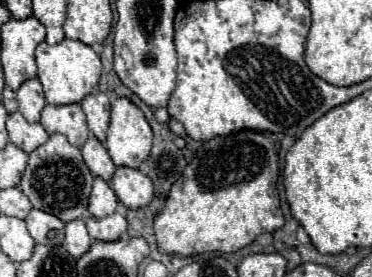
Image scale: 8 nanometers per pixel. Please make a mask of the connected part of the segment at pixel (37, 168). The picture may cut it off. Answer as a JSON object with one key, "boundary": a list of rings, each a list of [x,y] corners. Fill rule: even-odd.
{"boundary":[[[51,134],[51,138],[45,144],[41,144],[37,150],[29,154],[29,162],[21,176],[19,188],[31,200],[33,208],[45,210],[61,218],[63,222],[71,222],[81,218],[83,212],[87,210],[91,184],[93,184],[93,174],[87,168],[81,150],[69,144],[69,140],[63,134]]]}

